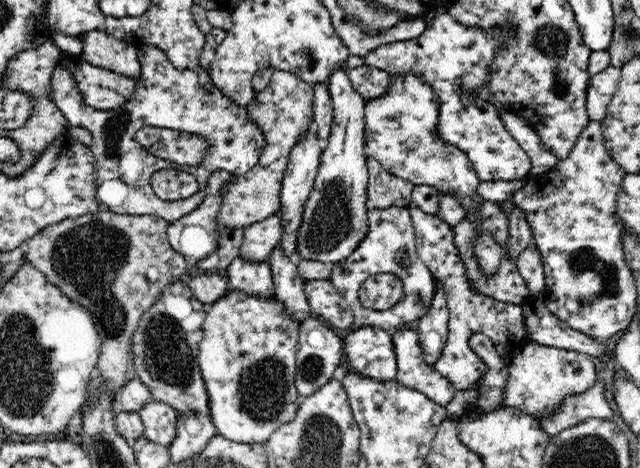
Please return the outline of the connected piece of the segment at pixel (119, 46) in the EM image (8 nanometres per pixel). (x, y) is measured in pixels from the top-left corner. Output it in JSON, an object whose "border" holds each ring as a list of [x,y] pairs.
{"border":[[[100,29],[89,30],[80,35],[83,42],[80,57],[88,64],[136,81],[140,78],[141,66],[136,47]]]}

